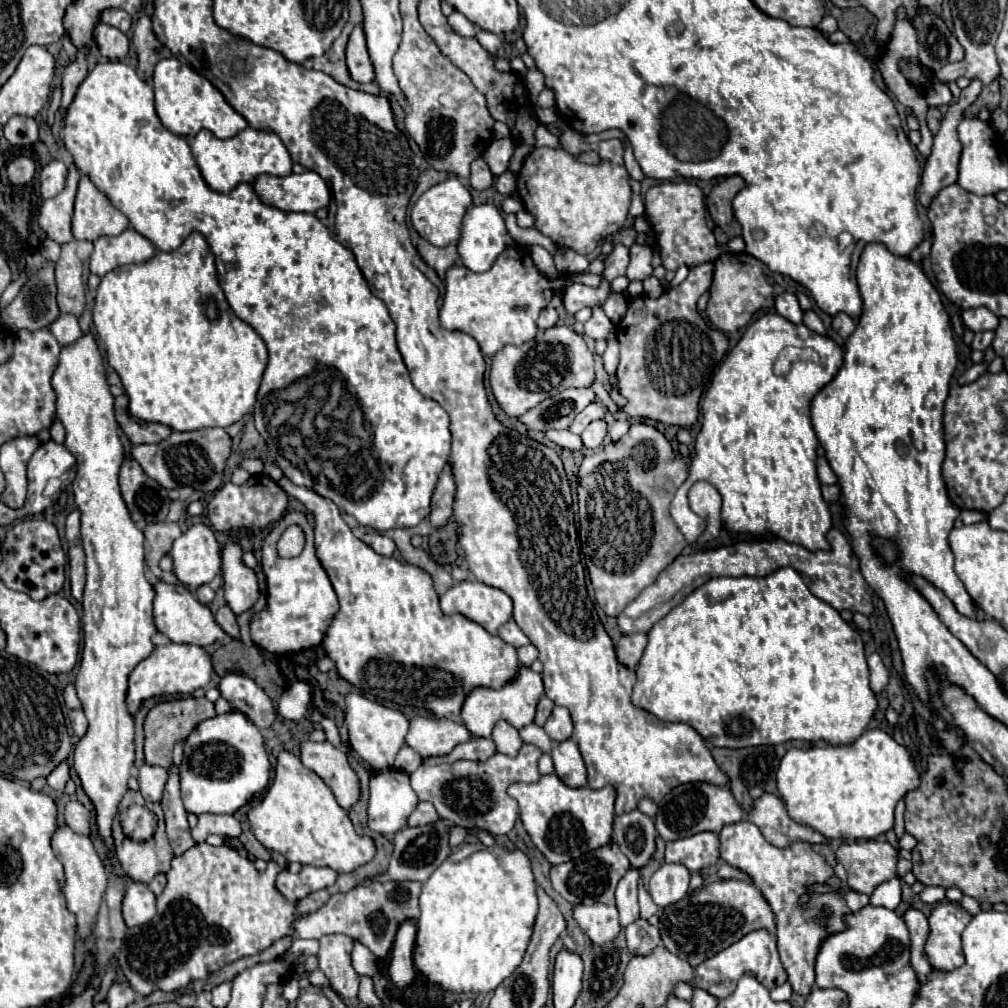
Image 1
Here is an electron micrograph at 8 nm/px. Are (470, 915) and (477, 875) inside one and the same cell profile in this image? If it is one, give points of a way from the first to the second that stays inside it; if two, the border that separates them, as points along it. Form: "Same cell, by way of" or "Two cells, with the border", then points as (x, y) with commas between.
Same cell, by way of (471, 879)

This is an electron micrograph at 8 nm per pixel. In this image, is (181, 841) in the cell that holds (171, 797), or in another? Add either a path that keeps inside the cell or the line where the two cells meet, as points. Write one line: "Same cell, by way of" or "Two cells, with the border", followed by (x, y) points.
Same cell, by way of (171, 831)

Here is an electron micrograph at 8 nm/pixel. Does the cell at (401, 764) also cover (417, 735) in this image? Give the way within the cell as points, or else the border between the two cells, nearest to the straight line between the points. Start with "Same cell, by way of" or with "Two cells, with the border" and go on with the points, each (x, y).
Two cells, with the border (405, 745), (410, 746), (412, 750), (418, 752), (418, 754), (420, 754), (420, 756), (422, 756), (423, 759)

